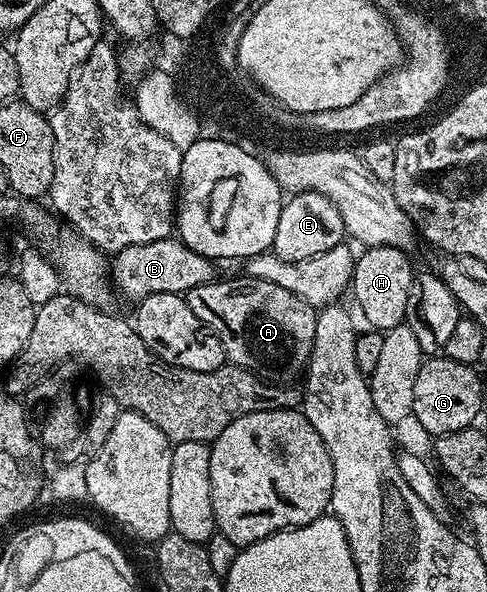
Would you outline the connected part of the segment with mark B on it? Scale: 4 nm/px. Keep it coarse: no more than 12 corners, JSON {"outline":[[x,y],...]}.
{"outline":[[180,238],[130,245],[111,259],[116,294],[184,295],[218,264]]}

